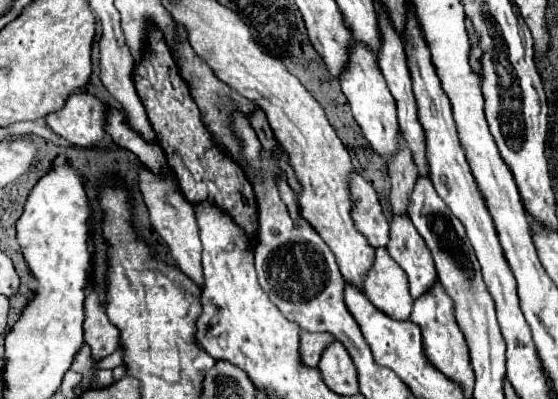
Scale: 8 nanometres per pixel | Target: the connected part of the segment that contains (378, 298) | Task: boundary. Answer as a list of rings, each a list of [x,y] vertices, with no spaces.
[[[384,248],[376,250],[376,264],[364,280],[364,294],[380,310],[394,320],[408,320],[412,312],[412,296],[404,270],[388,256]]]

